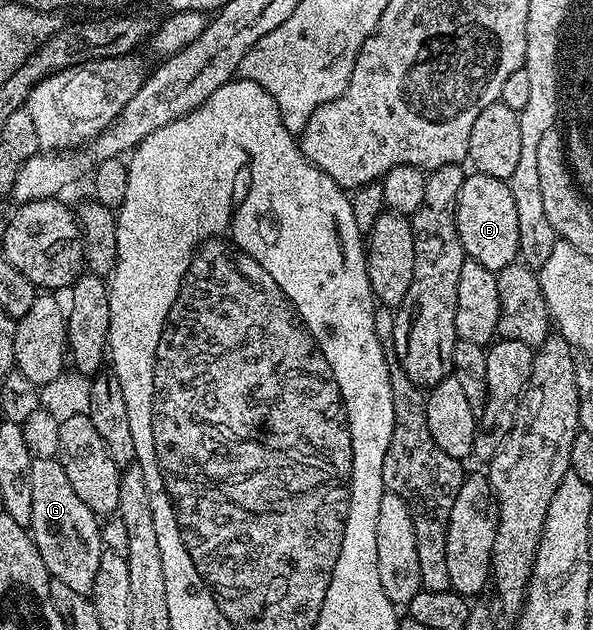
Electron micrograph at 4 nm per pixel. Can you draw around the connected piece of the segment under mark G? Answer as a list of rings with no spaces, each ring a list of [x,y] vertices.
[[[32,457],[29,488],[33,496],[29,533],[37,544],[37,552],[41,552],[41,560],[45,560],[45,568],[52,578],[61,580],[61,584],[73,588],[73,592],[90,595],[104,551],[100,519],[77,497],[58,457]]]

